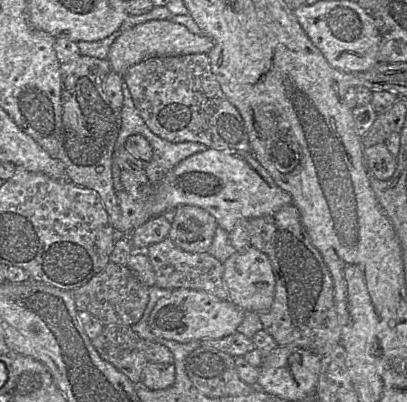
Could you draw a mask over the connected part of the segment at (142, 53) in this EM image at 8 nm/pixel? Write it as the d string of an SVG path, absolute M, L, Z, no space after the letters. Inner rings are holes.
M150 20L123 32L112 43L108 60L111 69L122 76L134 64L156 56L179 56L195 53L209 53L213 40L205 35L196 35L186 26L171 20Z

